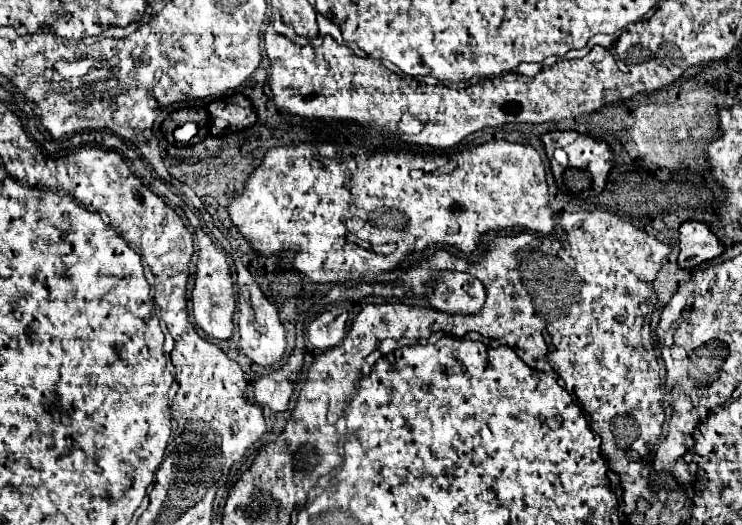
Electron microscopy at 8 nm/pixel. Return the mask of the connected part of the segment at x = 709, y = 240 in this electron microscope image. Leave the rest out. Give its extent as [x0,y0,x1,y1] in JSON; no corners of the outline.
[678,221,722,269]

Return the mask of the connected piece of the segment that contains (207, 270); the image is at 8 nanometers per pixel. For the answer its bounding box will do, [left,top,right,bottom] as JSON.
[192,229,234,341]

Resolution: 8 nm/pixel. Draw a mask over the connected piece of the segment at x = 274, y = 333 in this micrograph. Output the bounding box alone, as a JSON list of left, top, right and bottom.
[238,265,286,367]

